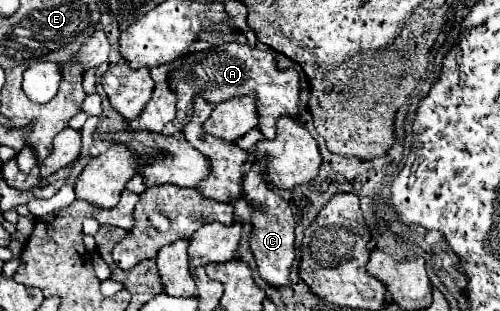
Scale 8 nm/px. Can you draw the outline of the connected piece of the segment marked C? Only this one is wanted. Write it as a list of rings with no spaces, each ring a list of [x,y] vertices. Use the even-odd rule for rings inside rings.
[[[255,162],[251,172],[245,176],[245,200],[251,208],[251,238],[249,238],[249,248],[255,256],[255,266],[259,270],[259,276],[273,286],[285,286],[289,284],[289,270],[295,262],[295,220],[291,214],[289,204],[279,198],[273,190],[267,188],[265,180],[265,162]]]

